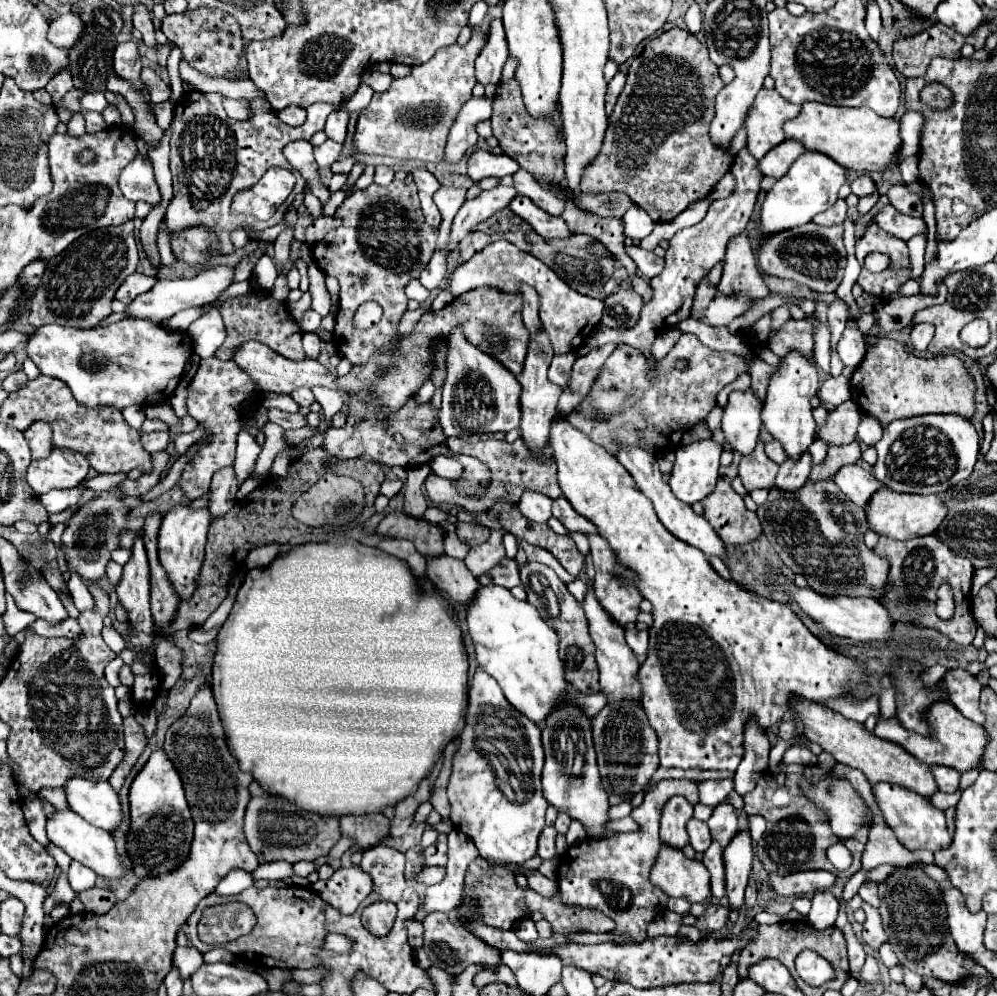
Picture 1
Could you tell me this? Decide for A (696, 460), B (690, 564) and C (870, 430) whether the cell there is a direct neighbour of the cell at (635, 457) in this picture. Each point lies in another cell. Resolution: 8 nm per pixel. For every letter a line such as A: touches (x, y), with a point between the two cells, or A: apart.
A: touches (676, 495)
B: touches (654, 510)
C: apart

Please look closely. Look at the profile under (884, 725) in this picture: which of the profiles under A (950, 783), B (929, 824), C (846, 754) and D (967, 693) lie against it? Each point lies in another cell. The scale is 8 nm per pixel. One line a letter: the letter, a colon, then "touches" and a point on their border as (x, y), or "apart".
A: touches (947, 766)
B: apart
C: touches (902, 748)
D: touches (962, 713)

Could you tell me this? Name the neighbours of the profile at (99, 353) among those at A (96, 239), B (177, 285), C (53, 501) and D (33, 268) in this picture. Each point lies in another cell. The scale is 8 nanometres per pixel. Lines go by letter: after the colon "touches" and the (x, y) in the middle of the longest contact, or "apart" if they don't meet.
A: touches (67, 326)
B: touches (146, 321)
C: apart
D: apart

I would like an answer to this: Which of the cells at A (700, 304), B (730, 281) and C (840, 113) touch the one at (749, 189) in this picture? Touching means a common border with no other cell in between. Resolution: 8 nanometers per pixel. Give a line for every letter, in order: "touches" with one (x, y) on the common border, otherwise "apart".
A: touches (694, 294)
B: touches (729, 242)
C: apart

